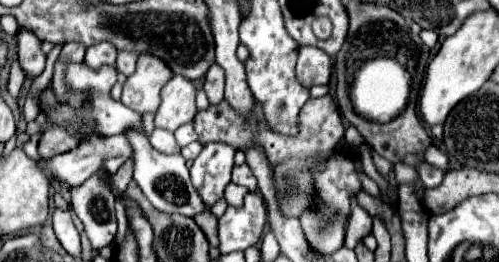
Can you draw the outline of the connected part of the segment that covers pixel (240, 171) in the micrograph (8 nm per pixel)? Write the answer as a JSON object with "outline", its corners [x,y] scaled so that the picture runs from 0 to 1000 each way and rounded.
{"outline":[[[493,622],[481,630],[481,637],[469,637],[469,653],[465,653],[465,698],[493,714],[501,737],[513,737],[513,729],[517,729],[517,706],[513,706],[509,660],[501,653],[501,637],[497,637]]]}

